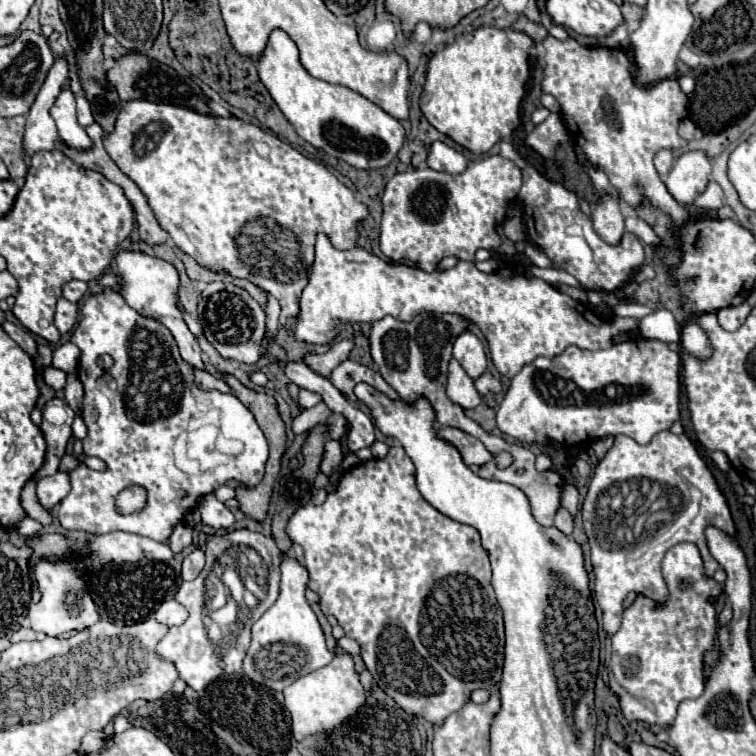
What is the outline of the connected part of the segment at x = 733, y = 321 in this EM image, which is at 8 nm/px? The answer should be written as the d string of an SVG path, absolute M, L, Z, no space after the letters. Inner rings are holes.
M745 301L745 303L737 305L737 307L725 307L725 309L717 311L717 317L719 317L721 327L727 329L727 331L739 329L739 327L745 323L745 319L747 319L747 315L751 313L751 309L753 309L753 307Z

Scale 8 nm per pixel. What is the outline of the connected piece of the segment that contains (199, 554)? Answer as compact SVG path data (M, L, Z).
M195 549L191 555L183 559L183 569L181 569L183 581L193 581L201 573L203 565L205 565L205 553L201 549Z

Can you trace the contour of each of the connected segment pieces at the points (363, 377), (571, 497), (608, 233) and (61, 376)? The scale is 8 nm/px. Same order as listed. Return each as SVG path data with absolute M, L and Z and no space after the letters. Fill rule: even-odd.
M343 361L343 363L341 363L339 367L335 367L333 373L331 373L331 383L333 383L337 389L341 389L341 393L347 395L349 399L351 399L353 387L355 387L357 383L361 383L361 381L369 383L371 387L375 387L377 391L381 391L381 393L387 395L389 399L399 401L399 395L395 395L395 391L385 383L385 379L383 379L379 373L371 371L369 367L357 363L357 361Z
M565 485L565 487L563 487L561 505L571 513L571 517L577 515L577 489L575 489L573 485Z
M603 195L601 201L595 205L591 213L591 221L595 227L595 233L605 241L605 243L619 243L619 239L625 233L623 225L623 213L619 201L615 201L611 195Z
M47 367L47 369L43 371L43 379L45 379L45 383L47 383L49 387L53 387L55 391L59 391L59 389L65 387L65 373L59 371L59 369L55 369L55 367Z

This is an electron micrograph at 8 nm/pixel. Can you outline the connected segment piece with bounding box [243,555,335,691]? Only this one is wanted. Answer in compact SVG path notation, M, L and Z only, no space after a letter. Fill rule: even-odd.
M285 555L281 563L279 599L261 615L261 619L253 623L253 639L251 639L247 657L243 661L243 673L251 681L267 689L283 691L295 679L319 667L325 667L335 657L335 653L331 653L325 647L321 625L305 599L307 579L309 579L307 569L301 563L297 563L293 557Z

